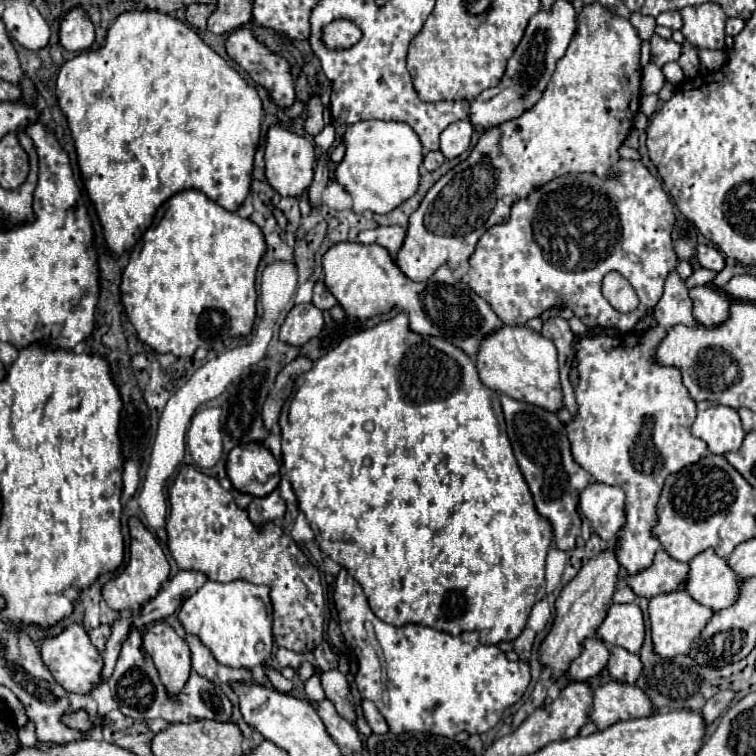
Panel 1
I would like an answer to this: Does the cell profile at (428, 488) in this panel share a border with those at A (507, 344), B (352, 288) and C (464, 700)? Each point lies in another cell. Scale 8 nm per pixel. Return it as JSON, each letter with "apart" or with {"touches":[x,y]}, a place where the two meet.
{"A":{"touches":[480,379]},"B":{"touches":[436,336]},"C":{"touches":[411,622]}}

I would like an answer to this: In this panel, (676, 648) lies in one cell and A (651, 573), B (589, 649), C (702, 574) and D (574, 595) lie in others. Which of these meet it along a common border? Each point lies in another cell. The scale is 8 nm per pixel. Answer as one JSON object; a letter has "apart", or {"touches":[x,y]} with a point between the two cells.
{"A":{"touches":[667,592]},"B":"apart","C":{"touches":[698,602]},"D":"apart"}

